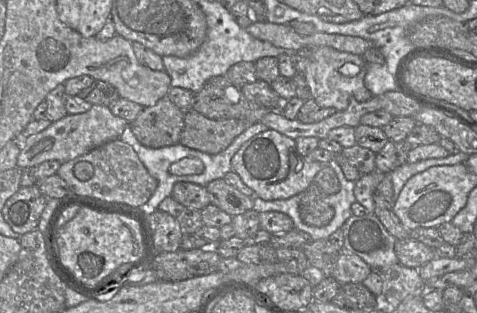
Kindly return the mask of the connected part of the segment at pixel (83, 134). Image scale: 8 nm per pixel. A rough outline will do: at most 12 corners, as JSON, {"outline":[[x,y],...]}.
{"outline":[[107,106],[67,114],[27,137],[16,166],[62,164],[119,139]]}

